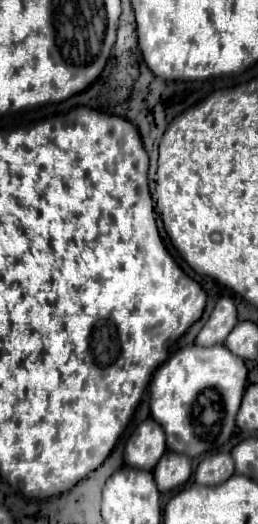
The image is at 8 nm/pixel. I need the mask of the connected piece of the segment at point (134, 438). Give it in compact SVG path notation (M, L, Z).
M152 418L144 420L128 438L124 448L124 460L132 468L152 470L166 450L162 426Z

